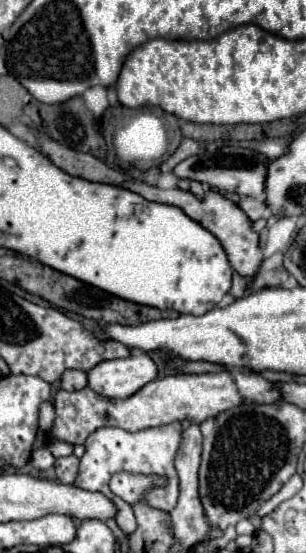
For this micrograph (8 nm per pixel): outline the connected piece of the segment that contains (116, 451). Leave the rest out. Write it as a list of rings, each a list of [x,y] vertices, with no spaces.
[[[170,423],[170,425],[162,425],[162,427],[152,427],[152,429],[144,429],[138,433],[130,433],[118,427],[102,427],[98,431],[94,431],[84,447],[86,453],[80,459],[80,469],[78,469],[78,477],[76,477],[76,485],[88,491],[100,491],[104,493],[108,499],[114,501],[114,505],[118,507],[118,515],[116,515],[116,523],[118,527],[130,535],[134,533],[134,529],[138,529],[136,517],[134,517],[134,507],[126,501],[122,501],[118,495],[114,495],[110,491],[110,477],[114,473],[126,471],[126,473],[134,473],[134,475],[158,475],[164,477],[168,483],[162,487],[154,487],[148,495],[150,499],[150,507],[164,511],[164,513],[172,513],[174,505],[178,503],[178,473],[174,469],[174,455],[180,443],[180,435],[182,435],[182,425]]]

